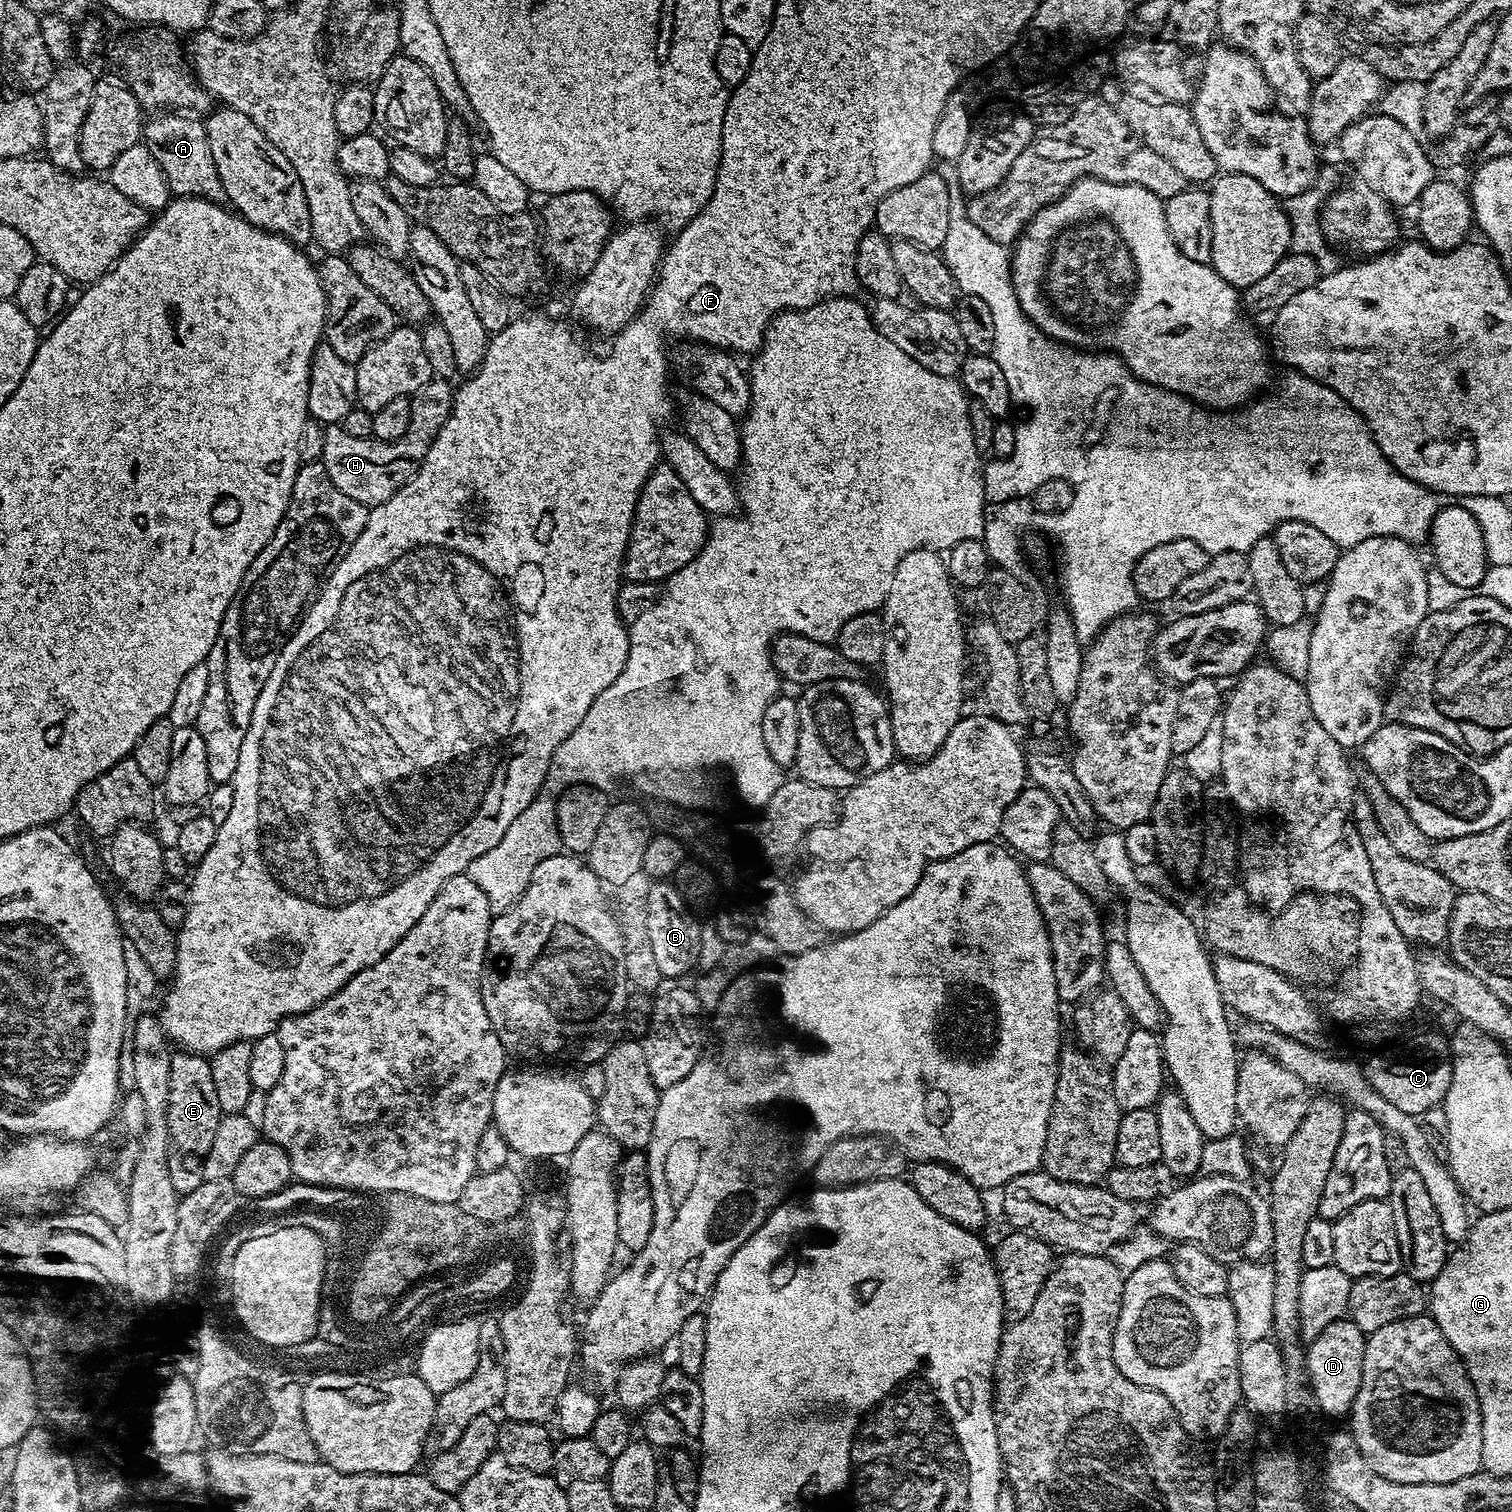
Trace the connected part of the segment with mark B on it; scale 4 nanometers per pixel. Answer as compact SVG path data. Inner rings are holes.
M657 831L646 842L646 855L642 858L642 872L646 877L653 876L660 880L648 892L648 898L643 901L647 913L647 923L650 929L651 946L654 949L658 970L664 978L680 976L683 972L693 971L696 955L699 950L701 921L696 921L697 913L693 911L676 888L675 883L668 884L664 879L675 877L678 866L686 859L686 845L670 832Z

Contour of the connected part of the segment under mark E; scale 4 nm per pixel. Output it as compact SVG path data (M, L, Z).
M187 1050L177 1051L172 1057L170 1092L168 1132L172 1135L174 1153L172 1177L176 1179L177 1192L183 1194L198 1190L198 1186L204 1183L204 1162L210 1154L210 1146L214 1146L222 1119L211 1059L207 1055Z

